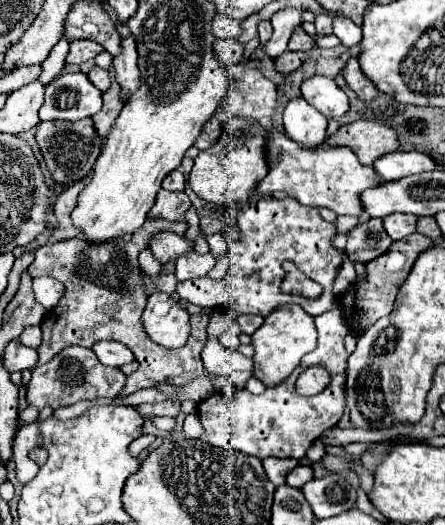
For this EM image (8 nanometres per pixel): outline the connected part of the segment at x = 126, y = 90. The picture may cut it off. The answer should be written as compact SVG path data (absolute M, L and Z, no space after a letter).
M129 36L123 40L123 52L121 56L113 58L113 66L117 72L117 82L121 86L121 98L123 102L131 100L131 94L139 88L139 66L137 66L137 50L135 50L135 38Z

